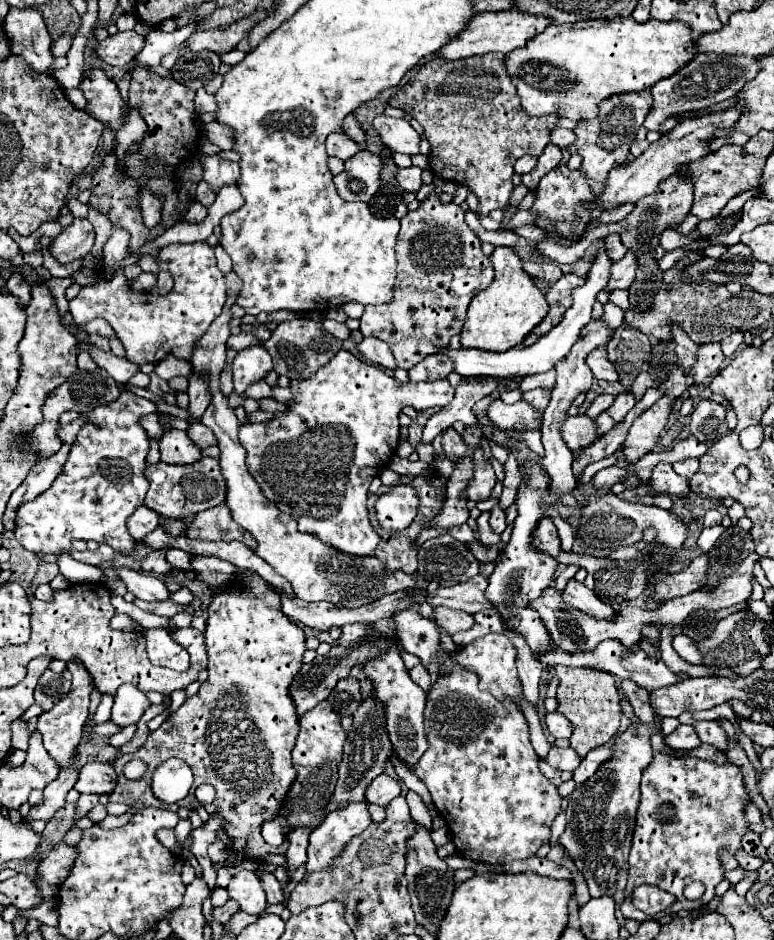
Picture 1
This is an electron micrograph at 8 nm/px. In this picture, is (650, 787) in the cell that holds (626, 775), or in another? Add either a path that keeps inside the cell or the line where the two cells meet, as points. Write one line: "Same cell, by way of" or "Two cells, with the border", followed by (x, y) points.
Two cells, with the border (629, 864), (628, 857), (634, 834), (636, 813), (640, 804), (642, 773), (650, 764), (650, 761), (653, 761), (655, 752)

